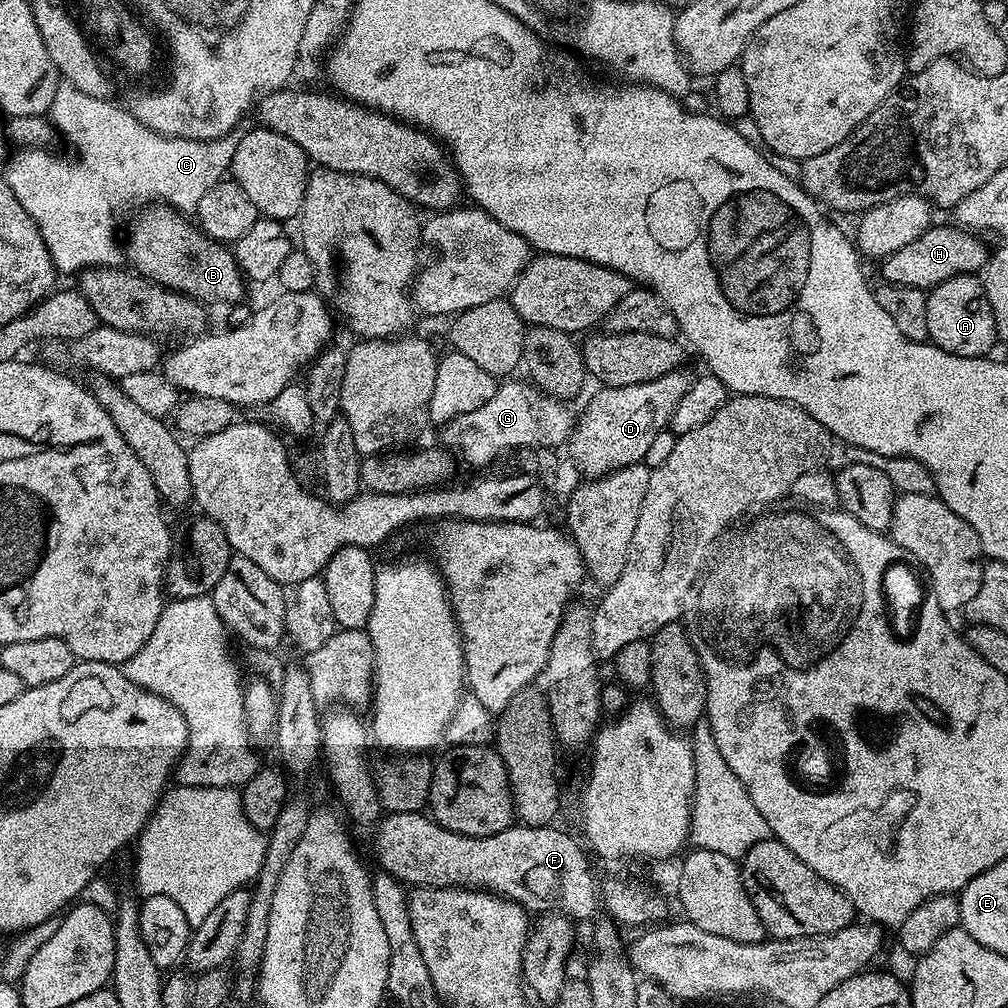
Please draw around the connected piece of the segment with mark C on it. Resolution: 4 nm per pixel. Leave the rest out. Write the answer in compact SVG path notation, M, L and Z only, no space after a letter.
M61 83L54 94L50 109L53 129L68 139L70 147L76 151L77 160L63 160L51 156L47 147L24 148L13 151L7 157L8 165L2 178L10 186L14 198L22 204L22 210L38 226L50 250L52 264L57 273L79 274L85 268L118 268L125 263L126 252L116 245L116 219L123 212L131 213L155 203L166 204L181 214L195 213L198 202L202 202L206 190L229 175L234 150L238 150L241 133L233 130L216 140L187 140L177 136L163 136L150 130L127 107L119 108L111 99L90 98L74 86Z

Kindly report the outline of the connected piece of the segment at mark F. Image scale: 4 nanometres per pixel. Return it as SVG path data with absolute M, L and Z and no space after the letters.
M423 811L390 812L377 825L376 854L383 871L405 886L487 890L520 904L529 914L558 912L573 922L588 920L600 904L596 876L588 865L581 841L556 827L513 826L489 836L463 836L446 830Z

